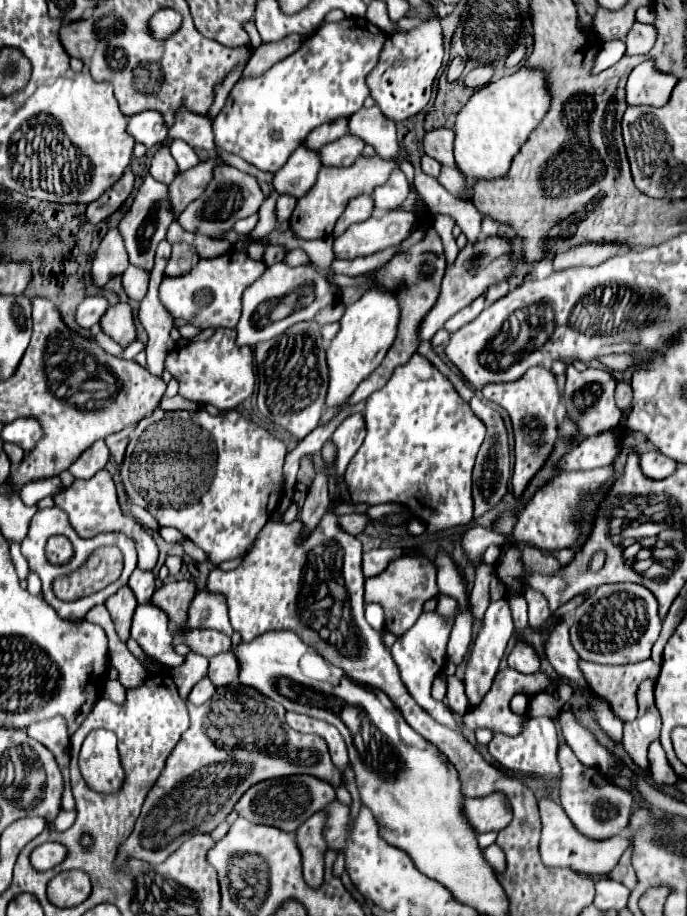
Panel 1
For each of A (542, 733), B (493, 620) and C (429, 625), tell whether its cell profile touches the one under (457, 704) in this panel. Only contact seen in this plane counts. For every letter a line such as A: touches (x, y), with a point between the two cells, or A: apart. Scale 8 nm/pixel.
A: apart
B: touches (465, 694)
C: touches (451, 710)

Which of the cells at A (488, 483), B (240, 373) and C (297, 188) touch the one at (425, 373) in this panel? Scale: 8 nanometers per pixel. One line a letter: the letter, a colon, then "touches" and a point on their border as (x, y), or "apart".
A: touches (476, 455)
B: apart
C: apart

